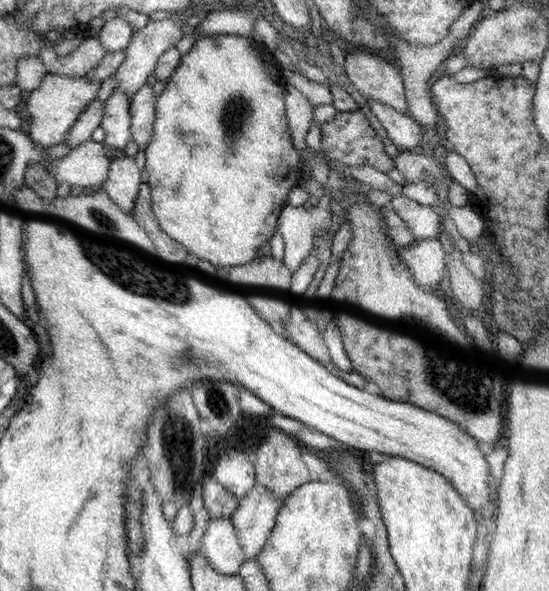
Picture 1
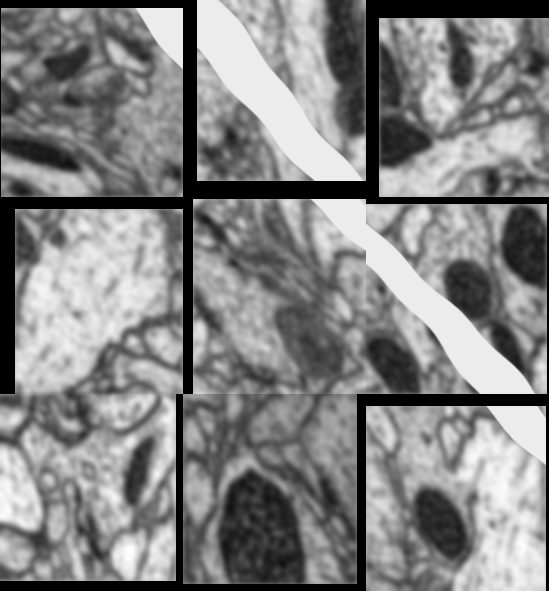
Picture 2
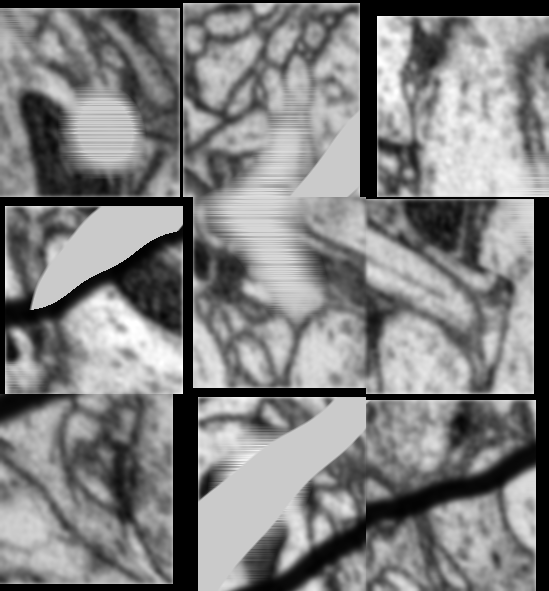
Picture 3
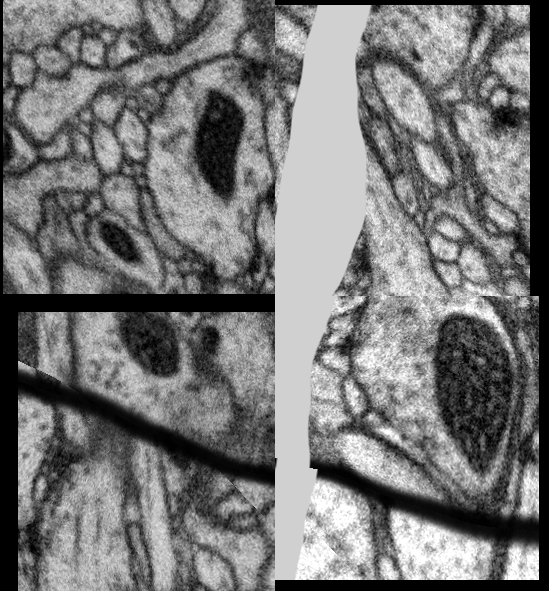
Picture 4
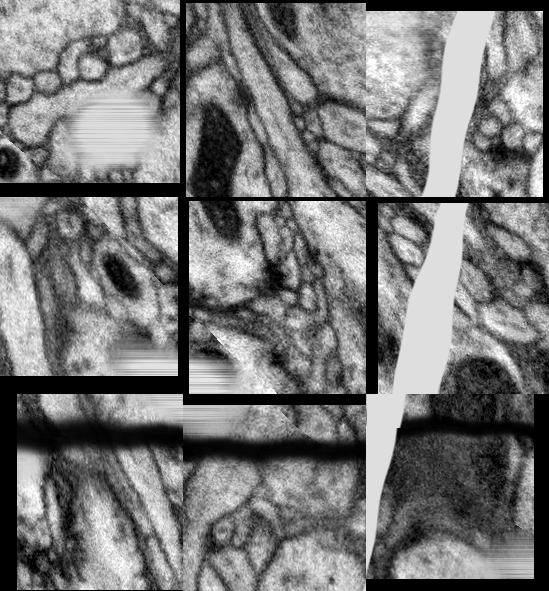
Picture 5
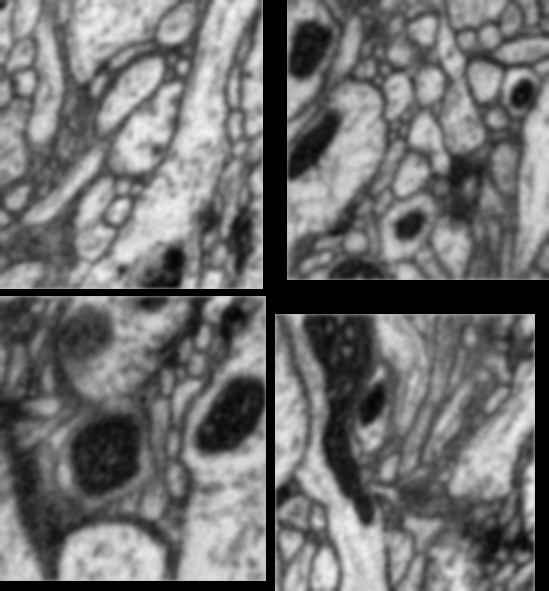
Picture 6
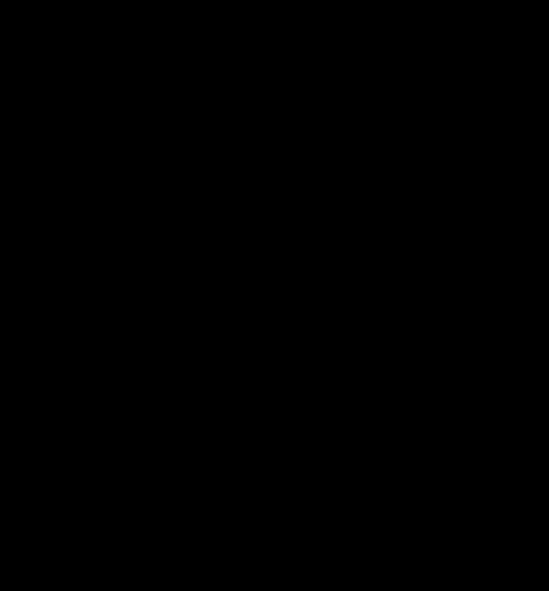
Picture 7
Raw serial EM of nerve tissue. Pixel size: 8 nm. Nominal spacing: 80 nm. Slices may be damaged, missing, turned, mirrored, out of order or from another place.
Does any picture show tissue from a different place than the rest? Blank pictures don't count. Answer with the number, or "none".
2

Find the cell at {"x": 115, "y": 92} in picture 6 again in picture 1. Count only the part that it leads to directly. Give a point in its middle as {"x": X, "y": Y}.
{"x": 377, "y": 81}

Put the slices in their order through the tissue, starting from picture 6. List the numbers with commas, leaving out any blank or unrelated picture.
6, 5, 4, 3, 1

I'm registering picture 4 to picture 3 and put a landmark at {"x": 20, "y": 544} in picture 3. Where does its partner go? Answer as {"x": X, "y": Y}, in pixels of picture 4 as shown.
{"x": 195, "y": 416}

